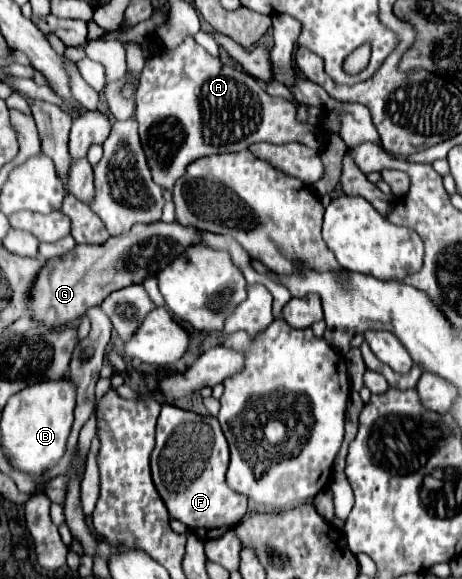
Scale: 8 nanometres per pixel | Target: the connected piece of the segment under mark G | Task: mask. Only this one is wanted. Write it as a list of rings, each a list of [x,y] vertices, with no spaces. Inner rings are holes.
[[[180,222],[136,224],[132,230],[108,238],[104,244],[78,244],[68,254],[44,264],[36,288],[32,288],[32,318],[52,328],[68,324],[80,318],[88,308],[98,306],[108,294],[156,276],[176,260],[178,254],[196,244],[202,244],[202,232],[194,226],[182,226]]]

